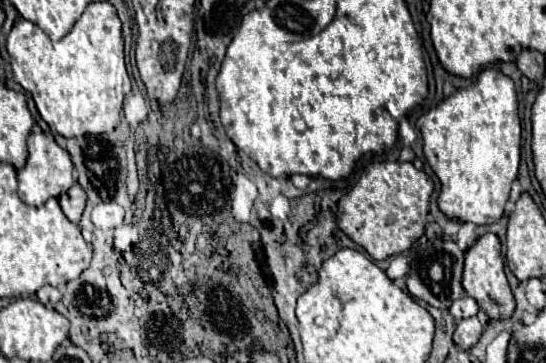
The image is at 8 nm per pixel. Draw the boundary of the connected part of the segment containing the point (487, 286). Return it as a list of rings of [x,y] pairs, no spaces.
[[[484,234],[476,240],[476,244],[466,252],[464,262],[464,276],[462,276],[462,288],[468,296],[476,298],[480,310],[488,314],[490,320],[506,320],[512,316],[516,302],[514,294],[510,290],[510,284],[504,274],[504,260],[500,254],[500,242],[496,234]]]

